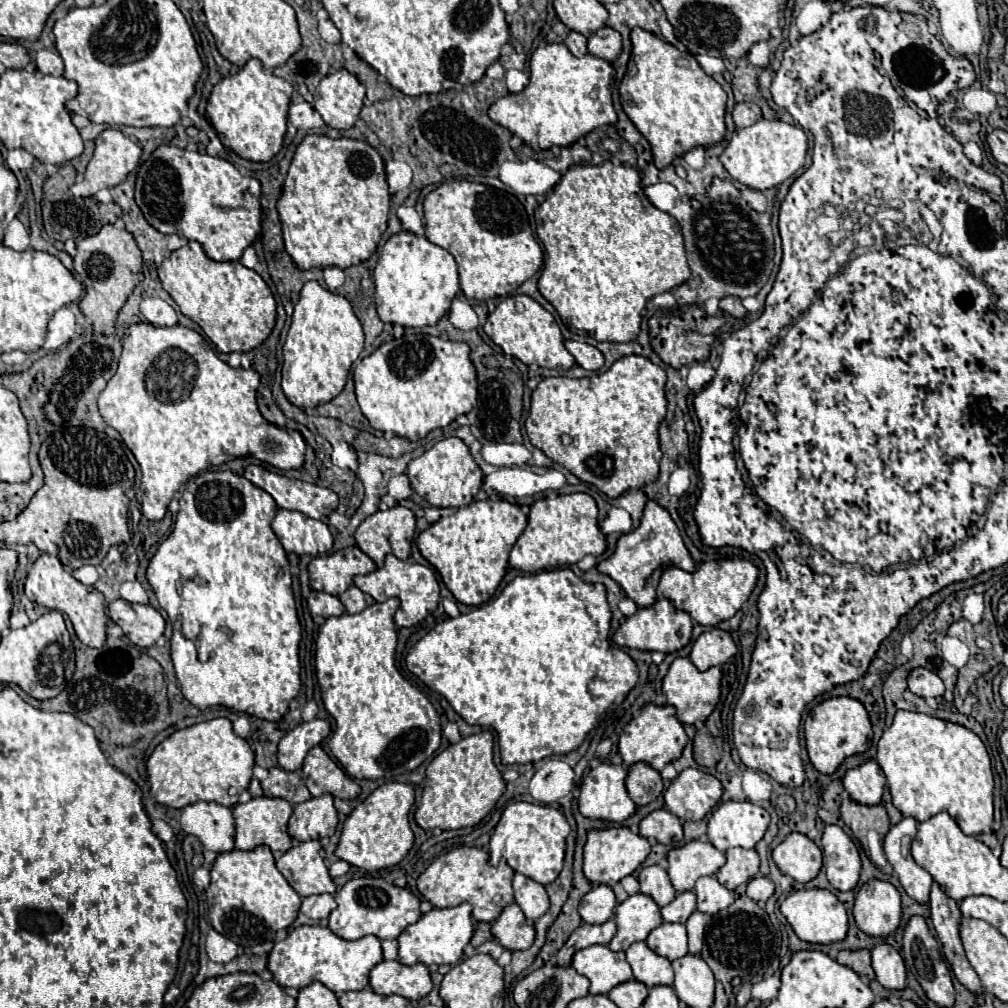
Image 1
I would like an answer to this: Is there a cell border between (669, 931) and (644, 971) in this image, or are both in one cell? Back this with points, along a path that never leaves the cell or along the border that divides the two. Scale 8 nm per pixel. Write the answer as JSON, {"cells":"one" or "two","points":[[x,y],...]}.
{"cells":"two","points":[[645,941],[652,950],[664,955],[671,961]]}

